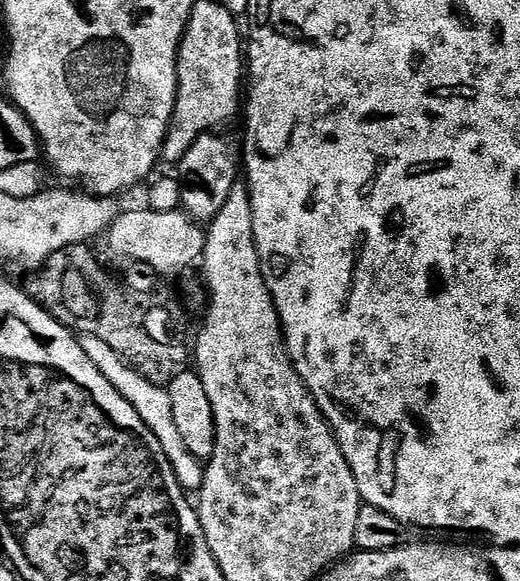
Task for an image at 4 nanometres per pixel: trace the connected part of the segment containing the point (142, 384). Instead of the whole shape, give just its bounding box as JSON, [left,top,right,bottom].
[80,336,205,491]

